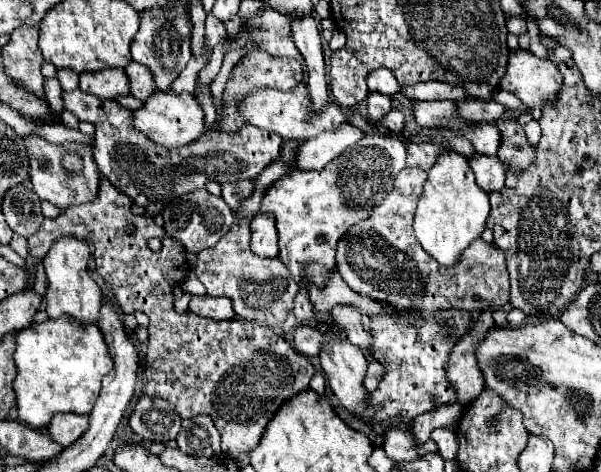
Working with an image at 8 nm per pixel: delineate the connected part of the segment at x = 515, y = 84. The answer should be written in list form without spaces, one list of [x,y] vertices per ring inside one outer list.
[[[510,50],[506,74],[500,88],[514,94],[528,108],[540,108],[544,100],[554,100],[562,86],[558,66],[548,58],[538,58],[530,50]]]

